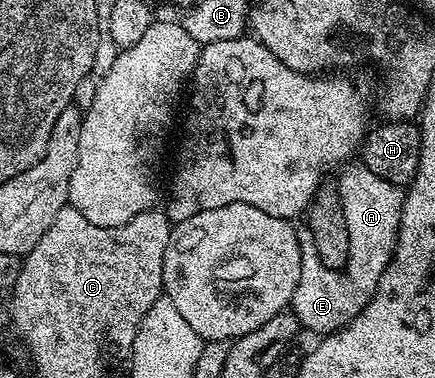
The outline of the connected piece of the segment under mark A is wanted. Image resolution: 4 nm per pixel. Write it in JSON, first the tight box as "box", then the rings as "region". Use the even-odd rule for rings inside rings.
{"box":[337,164,404,318],"region":[[[362,164],[346,165],[339,176],[337,189],[342,212],[347,216],[346,227],[350,232],[347,263],[351,265],[351,315],[356,318],[375,294],[385,268],[391,263],[399,236],[404,191],[375,176]]]}

